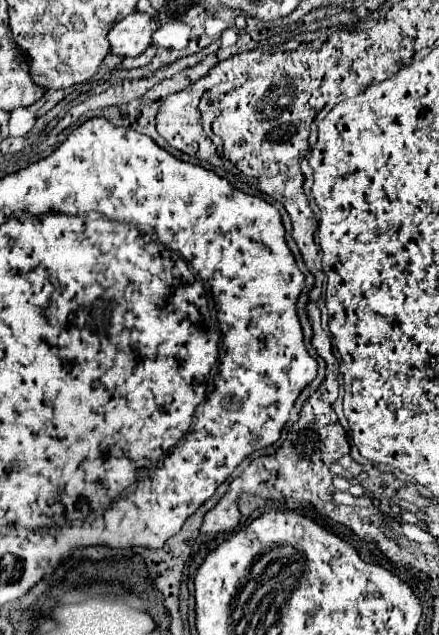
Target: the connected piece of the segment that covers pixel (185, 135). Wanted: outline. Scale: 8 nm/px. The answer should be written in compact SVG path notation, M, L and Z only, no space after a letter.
M222 61L222 63L218 63L206 77L198 79L196 83L192 83L192 85L186 87L184 91L170 95L170 97L162 103L162 107L160 107L160 111L158 111L158 117L156 117L156 121L158 121L156 129L158 129L158 133L160 133L174 149L178 149L178 151L182 151L182 153L188 153L190 157L196 157L196 159L202 159L202 161L210 161L212 165L218 165L218 163L220 163L220 157L218 157L218 153L216 153L214 143L210 141L210 137L208 137L208 135L202 131L202 127L200 127L200 121L198 121L198 101L200 101L202 93L208 91L212 85L232 79L232 75L234 75L234 67L232 67L232 65L234 65L232 61Z

